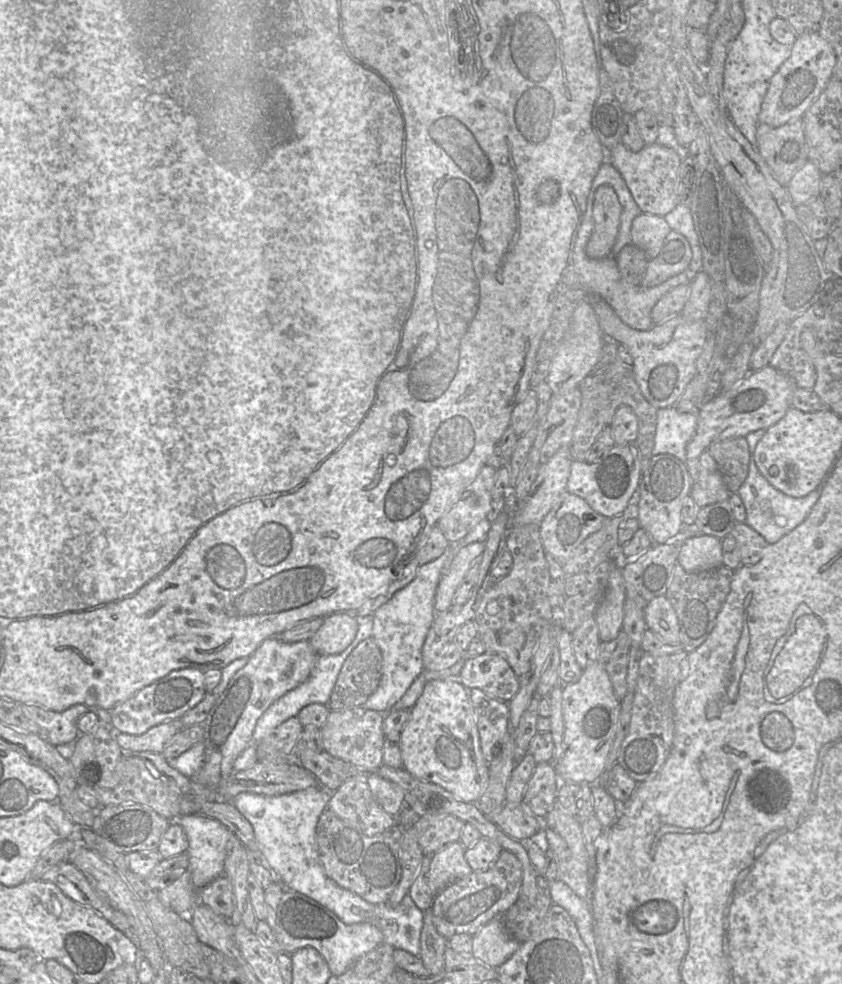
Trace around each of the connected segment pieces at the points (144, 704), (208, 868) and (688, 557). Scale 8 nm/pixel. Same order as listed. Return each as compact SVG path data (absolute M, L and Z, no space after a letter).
M191 668L178 669L110 709L111 725L116 733L141 735L154 726L180 719L188 710L199 704L205 694L204 673Z
M202 815L179 816L173 822L179 824L187 836L188 870L193 886L198 891L223 873L225 859L231 844L231 832L217 820Z
M699 535L682 540L679 544L678 563L691 573L706 572L722 566L721 540Z

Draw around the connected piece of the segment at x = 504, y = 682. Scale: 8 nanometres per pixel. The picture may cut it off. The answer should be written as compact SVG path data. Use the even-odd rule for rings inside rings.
M495 653L465 659L457 679L467 688L480 689L490 697L506 702L520 688L520 680L509 663Z

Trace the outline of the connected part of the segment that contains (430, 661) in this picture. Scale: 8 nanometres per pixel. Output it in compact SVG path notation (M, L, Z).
M430 628L422 648L422 659L424 671L440 671L450 668L455 663L464 658L464 651L461 650L453 641L442 640L433 629Z

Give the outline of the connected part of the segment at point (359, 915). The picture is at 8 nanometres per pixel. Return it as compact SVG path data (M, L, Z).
M306 788L277 796L243 792L230 803L252 825L259 854L286 889L312 898L334 912L347 925L370 923L376 926L383 934L383 944L419 956L426 910L419 910L408 895L396 906L388 902L371 904L326 875L319 857L316 826L327 808L329 798L329 792L325 789Z

